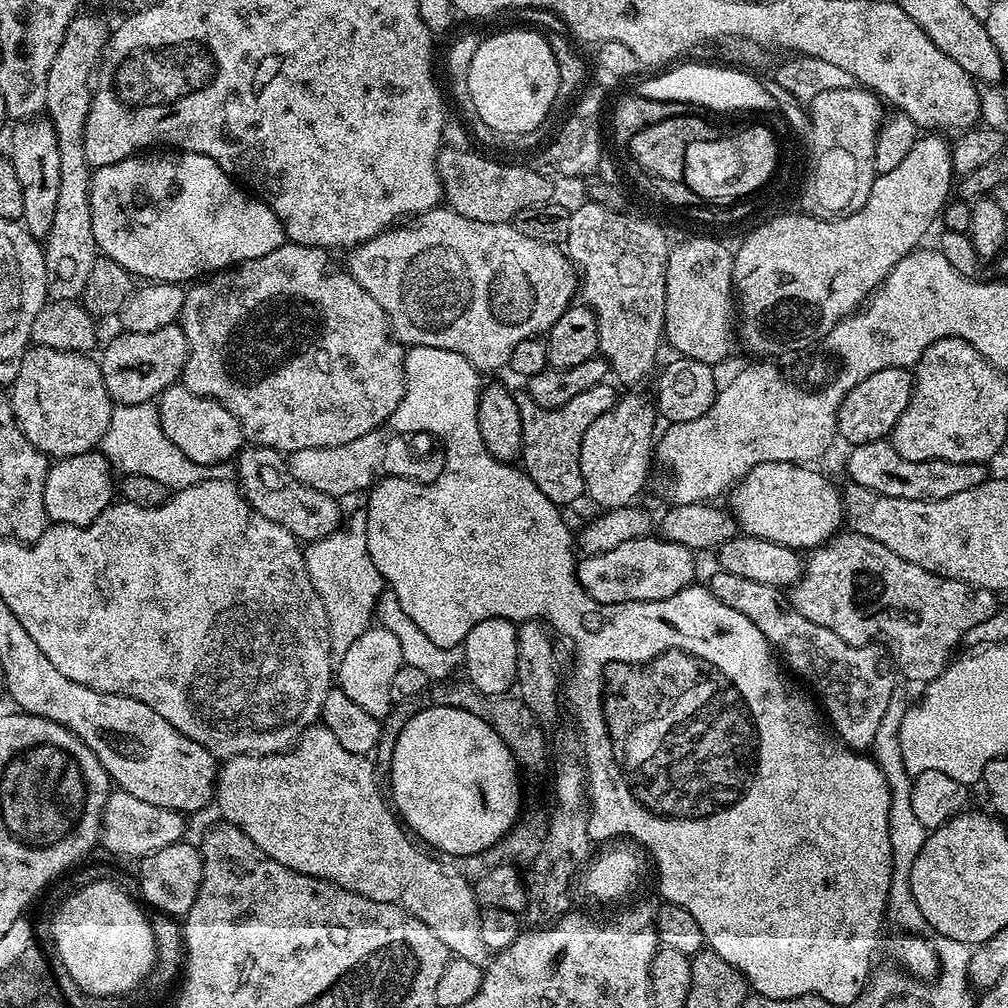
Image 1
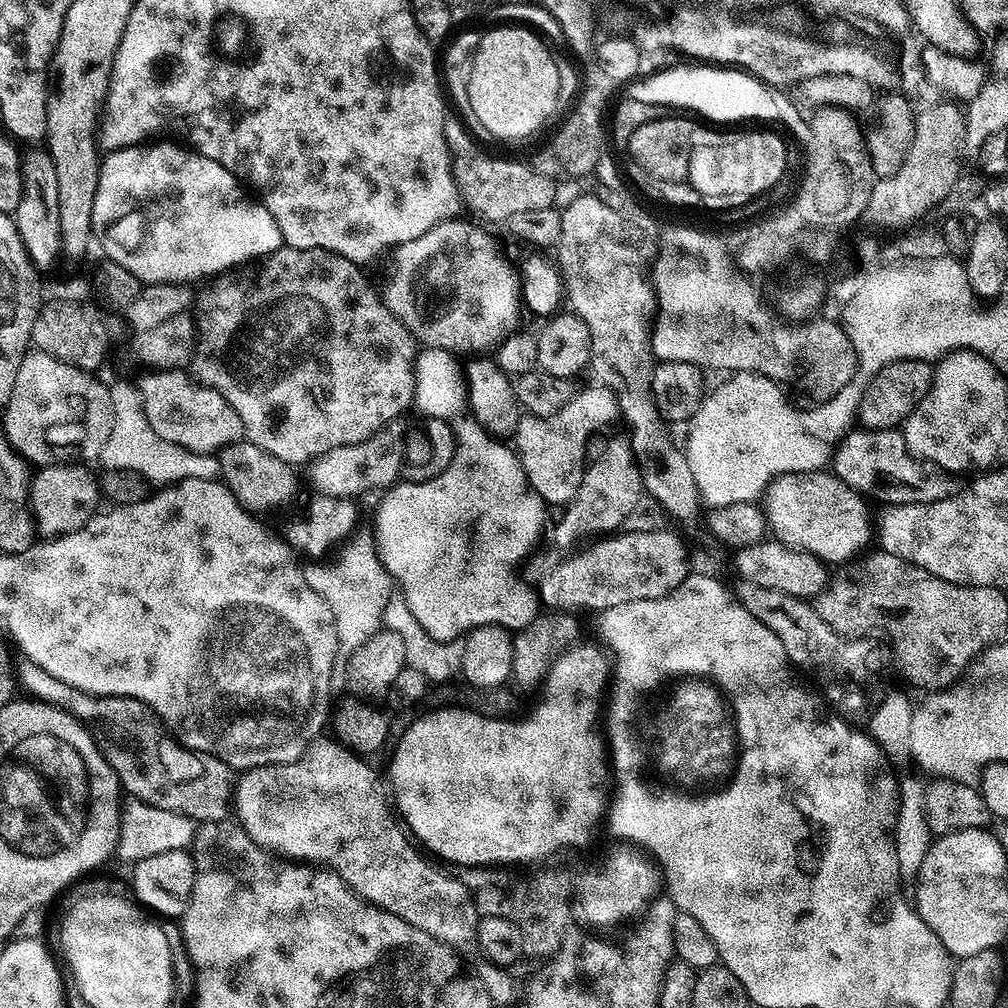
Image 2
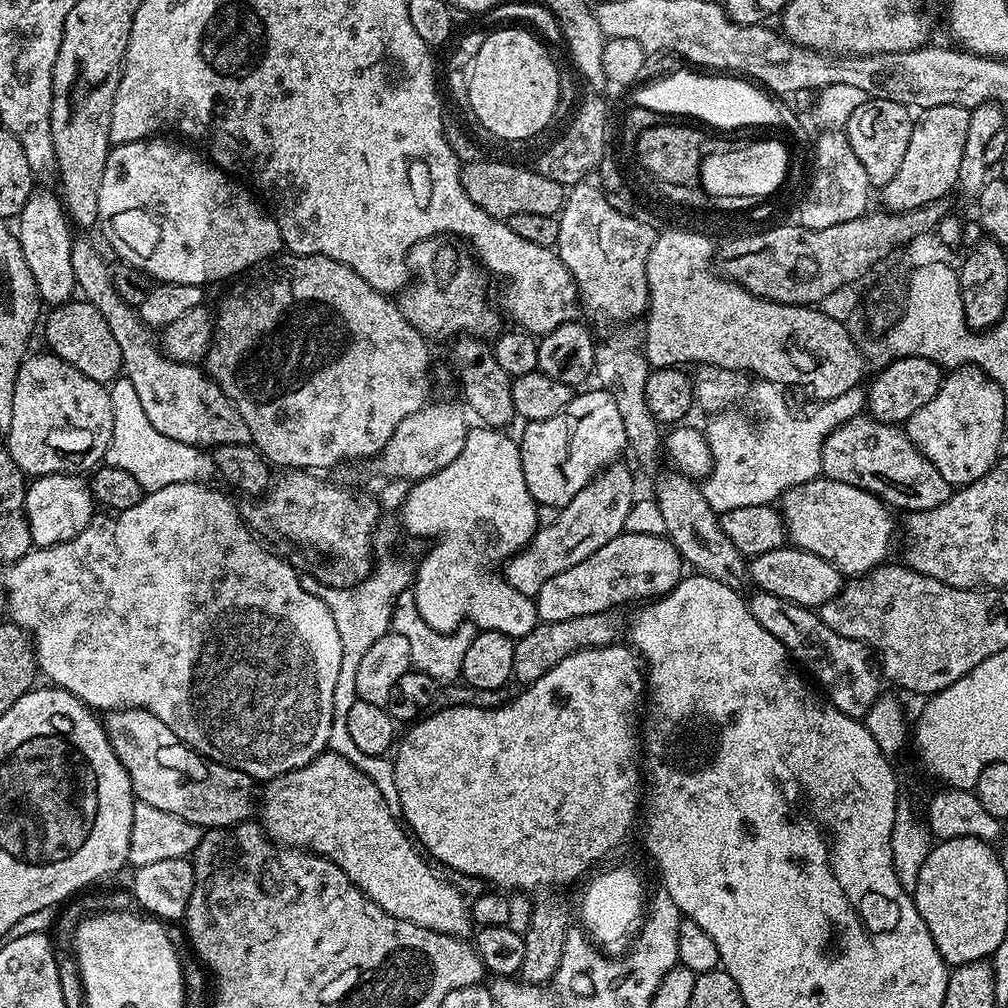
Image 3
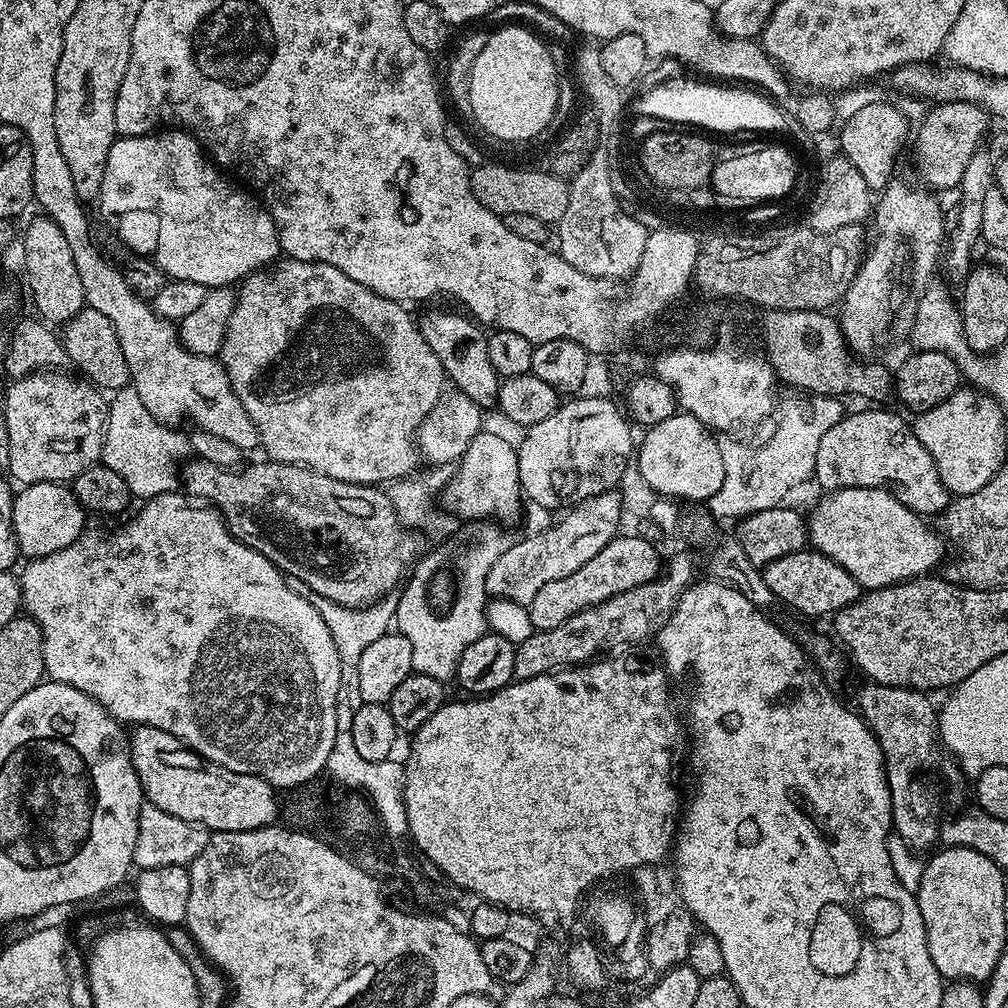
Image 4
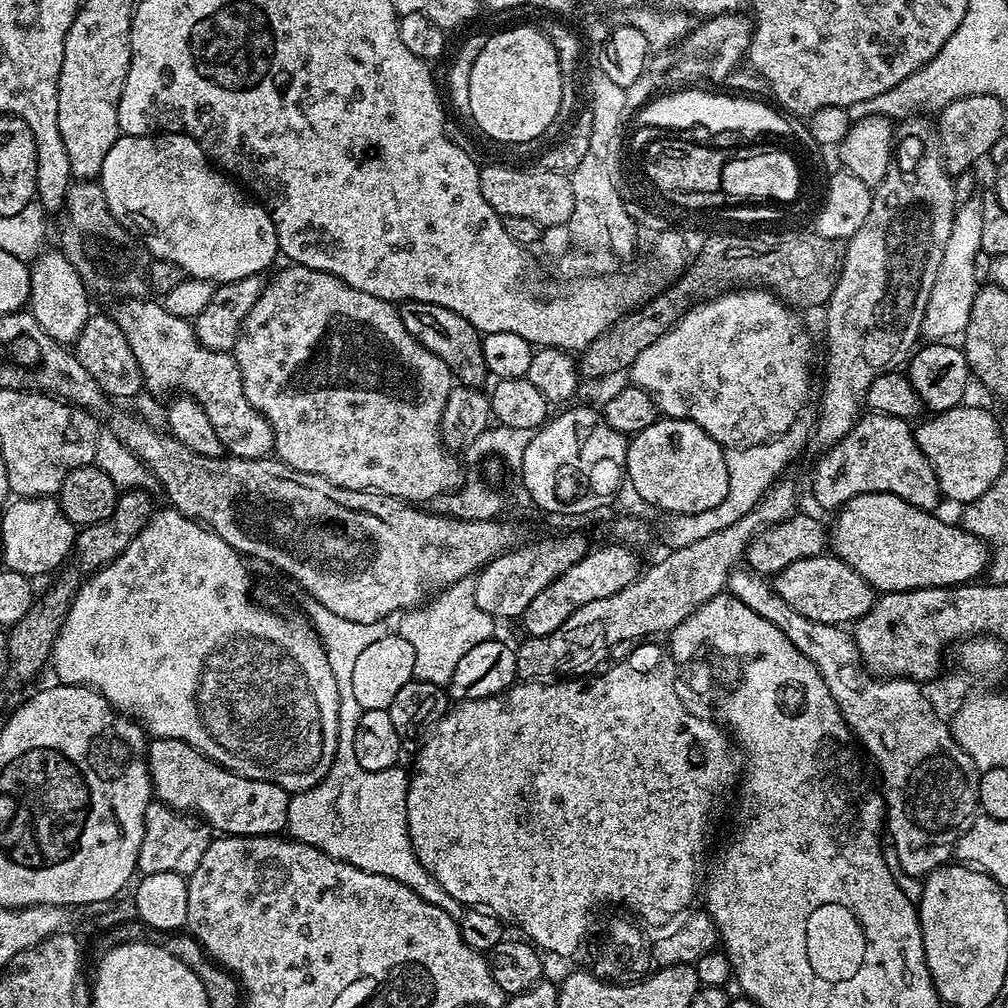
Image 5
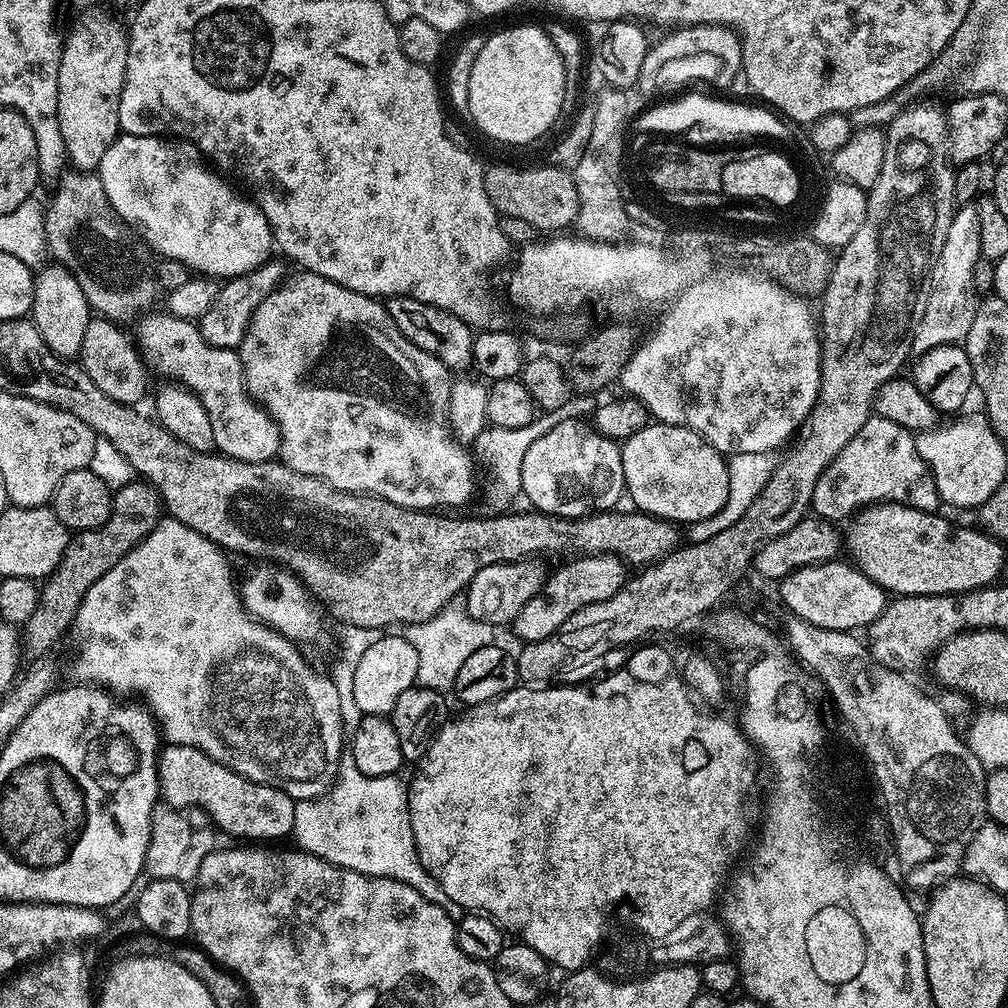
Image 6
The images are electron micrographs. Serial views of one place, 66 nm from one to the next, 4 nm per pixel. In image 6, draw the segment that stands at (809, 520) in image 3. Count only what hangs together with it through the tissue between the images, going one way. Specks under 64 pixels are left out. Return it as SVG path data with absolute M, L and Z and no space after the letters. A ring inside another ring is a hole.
M881 502L879 504L869 506L863 510L855 513L852 524L852 556L857 568L861 572L865 572L874 582L878 582L878 586L882 586L884 591L891 594L893 597L897 596L959 596L961 592L973 592L979 588L987 588L995 585L1001 579L1000 571L1004 568L1004 552L1006 552L1005 545L1001 544L995 536L989 534L987 531L976 528L963 528L960 524L951 524L946 517L940 516L936 512L923 512L917 508L911 508L905 504L890 504Z

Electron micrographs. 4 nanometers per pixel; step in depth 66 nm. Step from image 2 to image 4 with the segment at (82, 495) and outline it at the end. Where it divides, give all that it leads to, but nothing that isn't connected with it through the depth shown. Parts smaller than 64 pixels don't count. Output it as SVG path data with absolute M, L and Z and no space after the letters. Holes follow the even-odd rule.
M67 483L26 484L19 491L15 493L12 502L12 529L16 535L16 547L21 557L35 558L54 554L70 546L85 531L86 511L76 500L73 489Z

